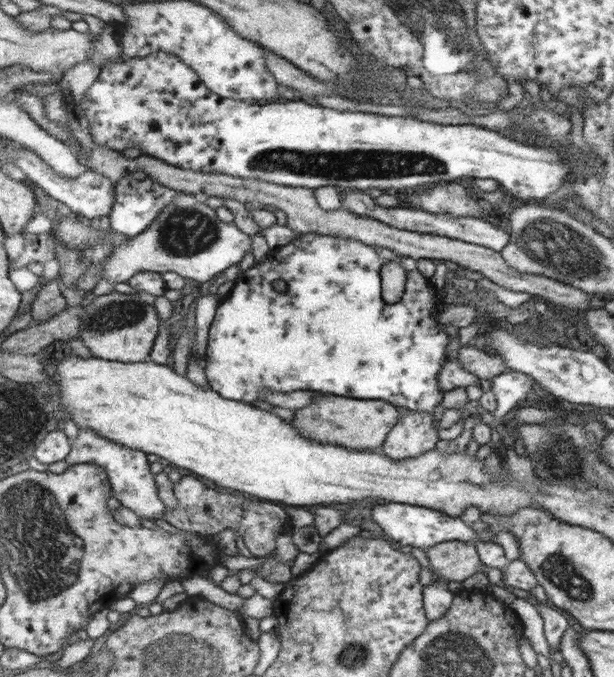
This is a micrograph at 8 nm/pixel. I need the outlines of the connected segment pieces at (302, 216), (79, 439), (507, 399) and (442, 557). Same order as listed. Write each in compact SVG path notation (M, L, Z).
M106 146L96 147L88 153L86 166L89 170L101 175L108 176L113 181L113 187L117 189L117 185L127 175L133 175L134 172L143 171L147 176L152 176L159 183L169 187L175 191L183 193L193 193L193 195L207 195L207 197L218 197L221 199L235 199L239 202L249 202L255 206L274 205L285 214L285 226L293 232L299 233L317 233L320 235L331 235L334 237L352 238L361 241L363 244L382 246L388 248L398 254L397 256L407 256L413 260L431 259L441 261L451 261L469 271L477 271L483 277L488 278L491 282L513 290L513 292L526 292L533 295L537 299L545 300L554 305L562 305L572 309L584 310L591 306L591 296L578 288L573 288L568 284L557 282L546 276L537 276L535 274L523 274L516 272L513 268L509 268L500 252L495 252L489 248L483 248L476 244L453 240L436 234L427 234L420 232L409 232L408 230L399 230L391 228L387 224L383 224L374 218L351 214L348 210L341 207L335 210L321 210L313 196L312 190L302 187L285 187L267 180L257 180L249 178L241 178L240 176L227 175L219 172L200 172L186 170L179 166L165 163L163 160L142 154L136 154L131 158L125 158L119 151L108 149Z
M81 428L72 443L72 451L67 458L70 465L76 464L98 464L106 468L112 484L112 494L125 506L136 512L149 523L151 518L164 519L166 513L163 500L159 499L155 475L151 472L151 463L147 460L147 453L136 448L127 448L123 444L107 440L104 436L97 434L92 428Z
M507 370L487 379L487 382L497 402L497 408L491 412L491 416L499 420L532 392L534 380L529 375Z
M452 540L425 549L429 569L445 581L462 582L483 565L475 554L473 542Z

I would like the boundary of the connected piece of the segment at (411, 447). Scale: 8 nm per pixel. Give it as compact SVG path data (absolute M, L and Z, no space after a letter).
M417 411L401 415L380 444L380 452L392 460L403 460L433 449L439 438L431 415Z

